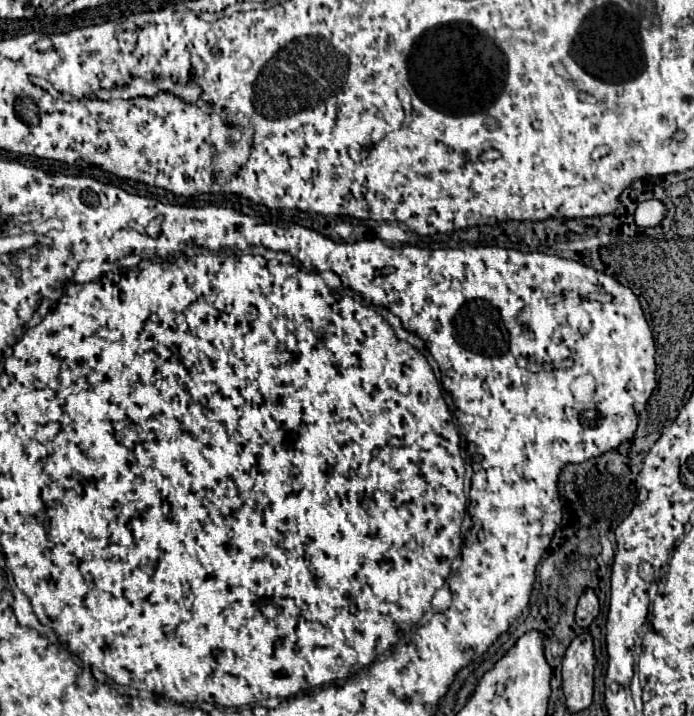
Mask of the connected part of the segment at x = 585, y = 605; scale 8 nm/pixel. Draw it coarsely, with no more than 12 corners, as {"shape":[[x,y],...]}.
{"shape":[[593,588],[579,598],[575,620],[587,628],[599,614]]}

